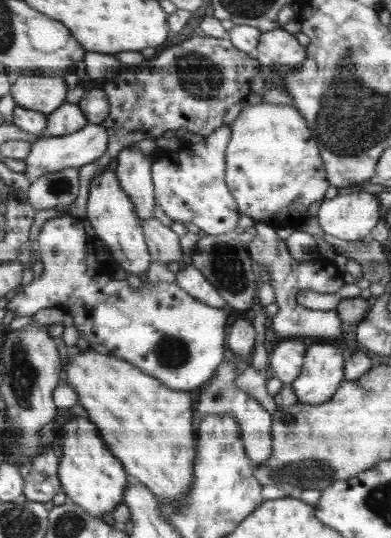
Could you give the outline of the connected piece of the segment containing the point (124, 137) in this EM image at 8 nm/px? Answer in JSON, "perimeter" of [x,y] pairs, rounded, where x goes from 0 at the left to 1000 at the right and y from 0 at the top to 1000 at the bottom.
{"perimeter":[[[496,63],[488,71],[460,78],[453,84],[432,84],[430,91],[409,97],[404,104],[371,110],[358,117],[358,126],[343,134],[315,128],[302,138],[281,143],[281,152],[266,156],[266,171],[279,190],[276,216],[258,227],[276,249],[276,271],[271,283],[228,307],[207,309],[199,314],[205,323],[205,353],[192,375],[174,387],[176,401],[220,411],[223,375],[230,361],[230,336],[274,312],[284,296],[299,294],[307,279],[368,257],[402,258],[417,253],[427,242],[453,243],[471,238],[481,249],[506,249],[527,257],[552,240],[573,234],[573,216],[586,201],[639,175],[645,143],[660,136],[665,115],[647,100],[609,93],[583,72],[542,67],[509,67]]]}

